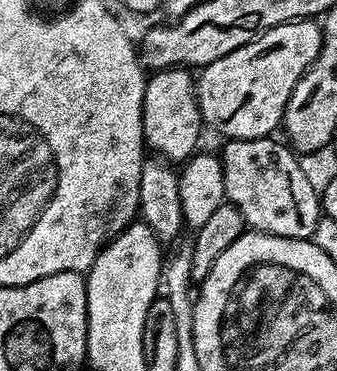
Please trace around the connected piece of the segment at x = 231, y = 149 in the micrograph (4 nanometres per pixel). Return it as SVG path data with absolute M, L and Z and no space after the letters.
M264 136L255 140L227 139L223 144L226 145L220 149L220 155L224 170L226 200L236 205L247 225L255 232L267 232L273 236L283 236L293 240L311 239L320 215L320 192L316 184L314 188L309 174L302 169L301 162L297 160L299 157L285 143L277 144L274 138Z

